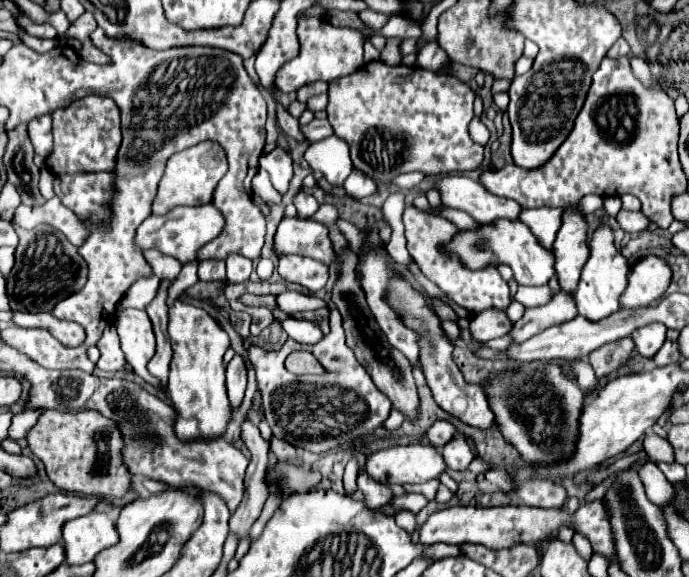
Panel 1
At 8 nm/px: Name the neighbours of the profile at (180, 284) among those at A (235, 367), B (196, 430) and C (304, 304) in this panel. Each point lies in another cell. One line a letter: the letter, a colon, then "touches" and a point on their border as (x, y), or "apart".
A: apart
B: touches (174, 300)
C: apart

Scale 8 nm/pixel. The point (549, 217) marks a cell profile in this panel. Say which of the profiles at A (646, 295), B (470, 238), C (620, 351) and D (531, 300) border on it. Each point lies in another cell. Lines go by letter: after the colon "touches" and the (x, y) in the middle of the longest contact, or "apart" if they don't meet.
A: apart
B: touches (532, 232)
C: apart
D: apart

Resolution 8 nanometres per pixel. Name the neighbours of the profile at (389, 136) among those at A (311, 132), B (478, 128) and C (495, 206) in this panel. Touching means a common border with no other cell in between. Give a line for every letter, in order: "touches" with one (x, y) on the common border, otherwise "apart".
A: touches (330, 125)
B: touches (470, 136)
C: touches (454, 173)

